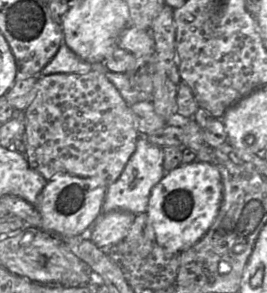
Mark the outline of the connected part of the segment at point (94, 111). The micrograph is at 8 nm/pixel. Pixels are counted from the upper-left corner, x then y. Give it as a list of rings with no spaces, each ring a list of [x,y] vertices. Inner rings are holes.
[[[98,71],[39,75],[35,97],[22,115],[26,138],[24,155],[29,166],[47,181],[60,174],[70,174],[83,178],[100,177],[109,186],[121,175],[140,135],[130,107],[105,74]]]

